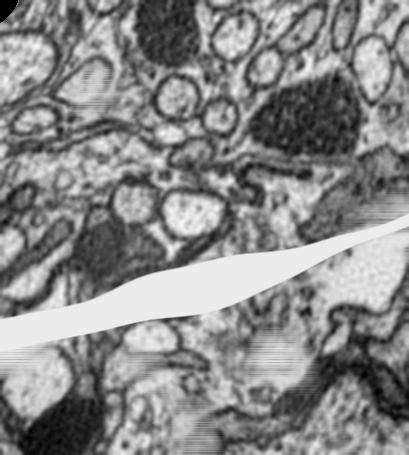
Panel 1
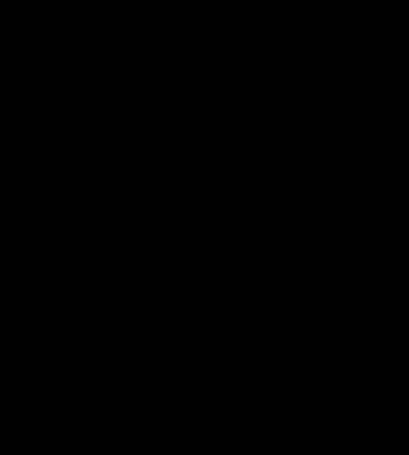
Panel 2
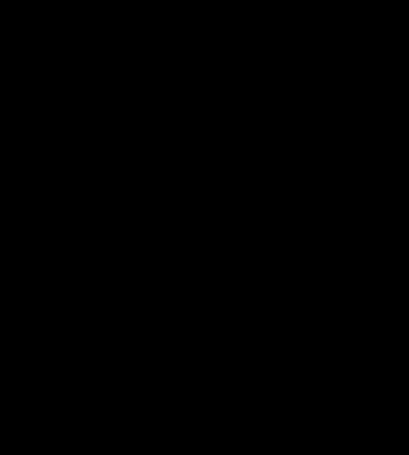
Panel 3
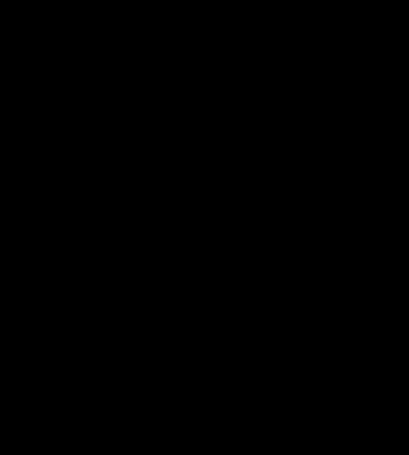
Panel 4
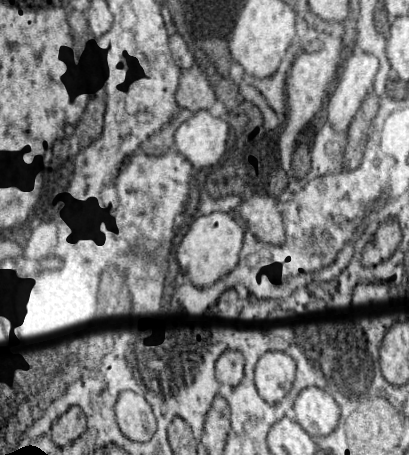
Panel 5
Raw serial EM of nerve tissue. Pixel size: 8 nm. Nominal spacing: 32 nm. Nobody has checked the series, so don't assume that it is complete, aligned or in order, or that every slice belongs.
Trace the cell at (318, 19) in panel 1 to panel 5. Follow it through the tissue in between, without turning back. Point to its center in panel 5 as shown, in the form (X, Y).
(218, 422)

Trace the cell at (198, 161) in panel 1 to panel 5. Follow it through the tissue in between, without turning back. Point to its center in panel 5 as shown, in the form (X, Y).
(229, 306)

